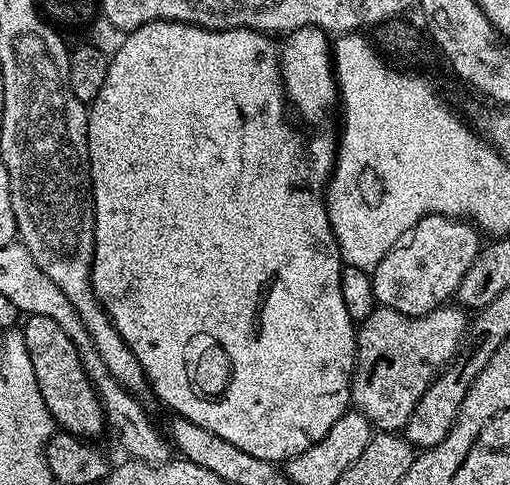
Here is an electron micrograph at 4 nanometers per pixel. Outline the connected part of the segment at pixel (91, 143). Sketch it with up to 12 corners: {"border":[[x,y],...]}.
{"border":[[150,22],[87,112],[91,287],[172,415],[348,413],[333,46]]}

